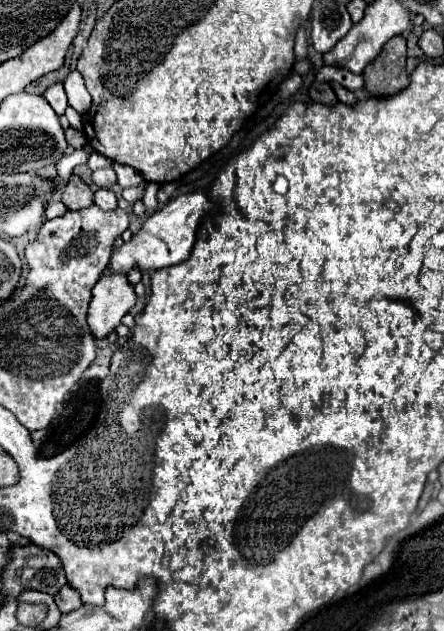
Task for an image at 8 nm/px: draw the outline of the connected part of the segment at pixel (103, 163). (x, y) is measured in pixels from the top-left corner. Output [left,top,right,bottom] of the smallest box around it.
[87,152,113,171]

